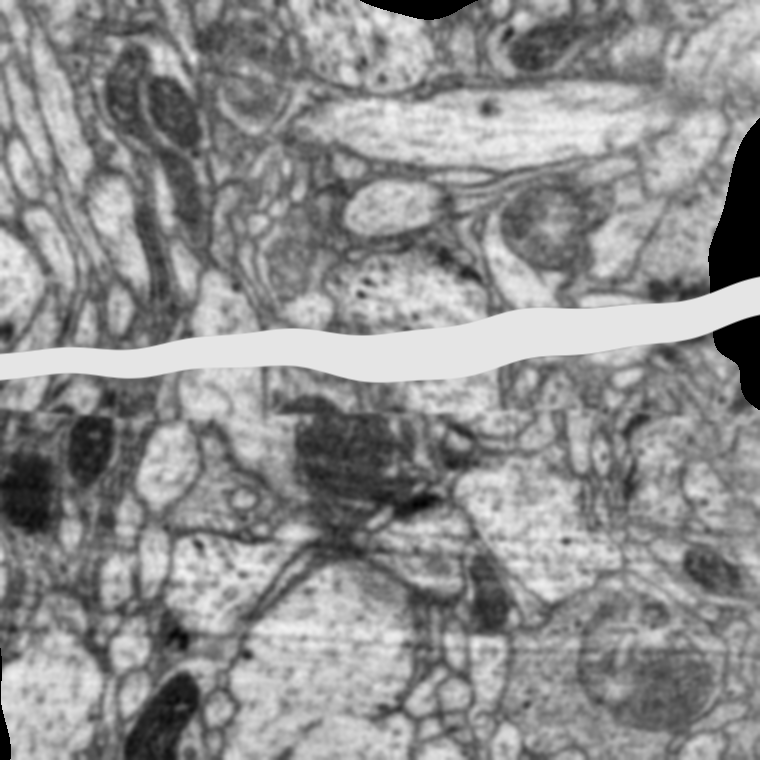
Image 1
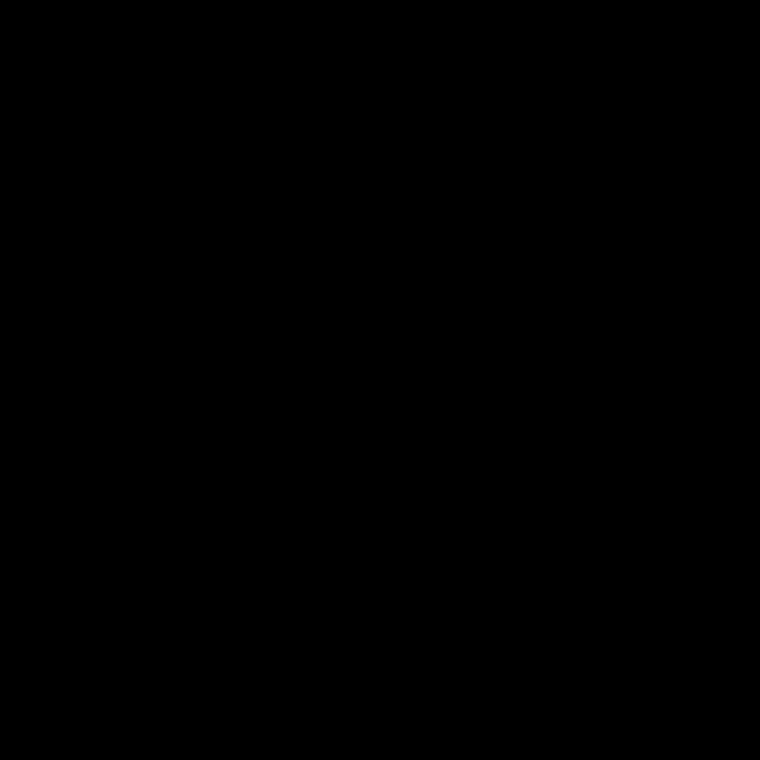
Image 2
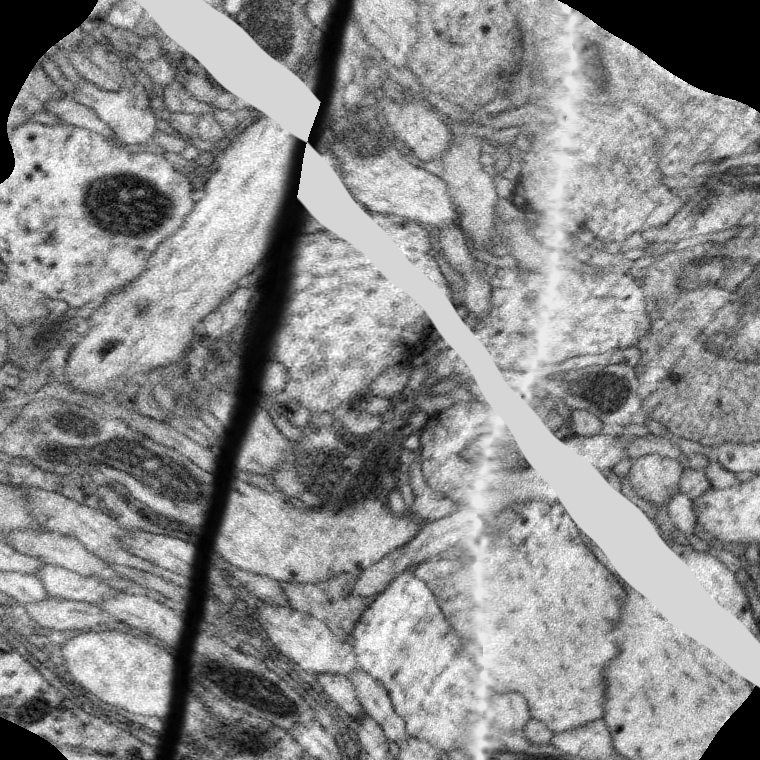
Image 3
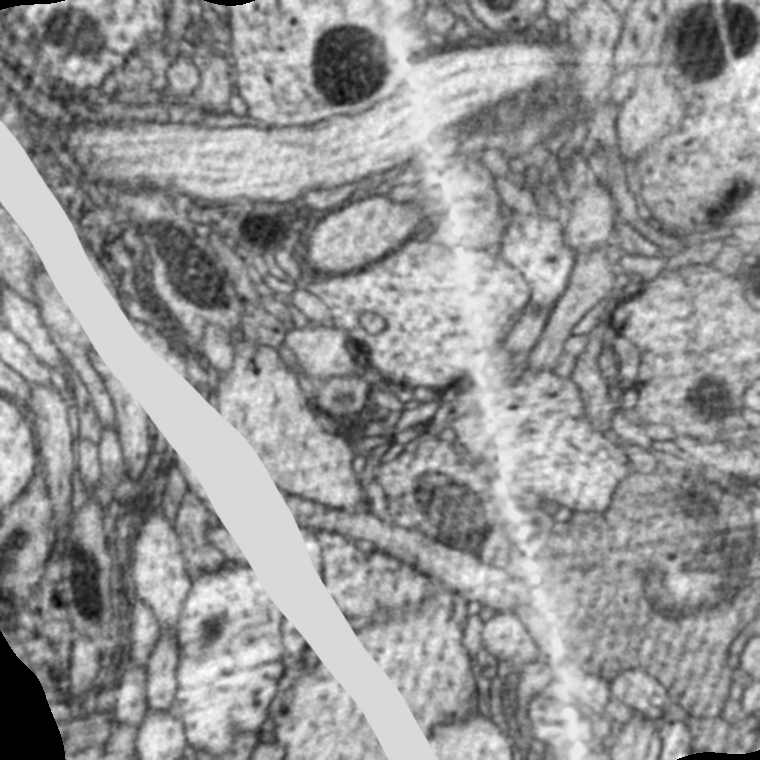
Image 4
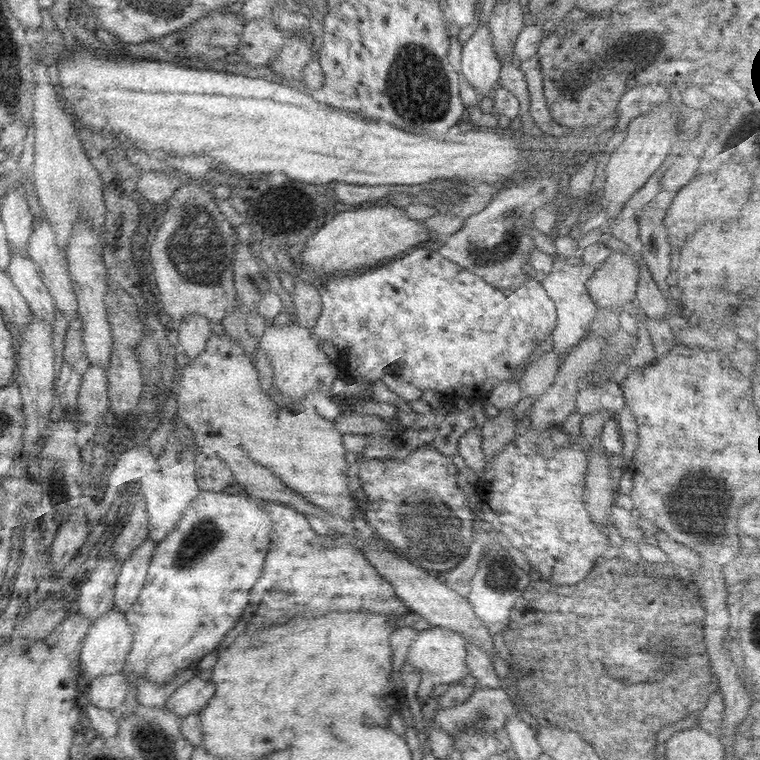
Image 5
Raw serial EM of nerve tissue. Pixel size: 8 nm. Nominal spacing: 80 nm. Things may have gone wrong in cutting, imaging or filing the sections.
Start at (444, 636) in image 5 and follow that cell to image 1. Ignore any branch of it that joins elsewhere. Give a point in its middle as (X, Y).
(455, 697)

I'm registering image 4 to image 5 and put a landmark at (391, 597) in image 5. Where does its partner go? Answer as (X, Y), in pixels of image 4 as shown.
(443, 592)

